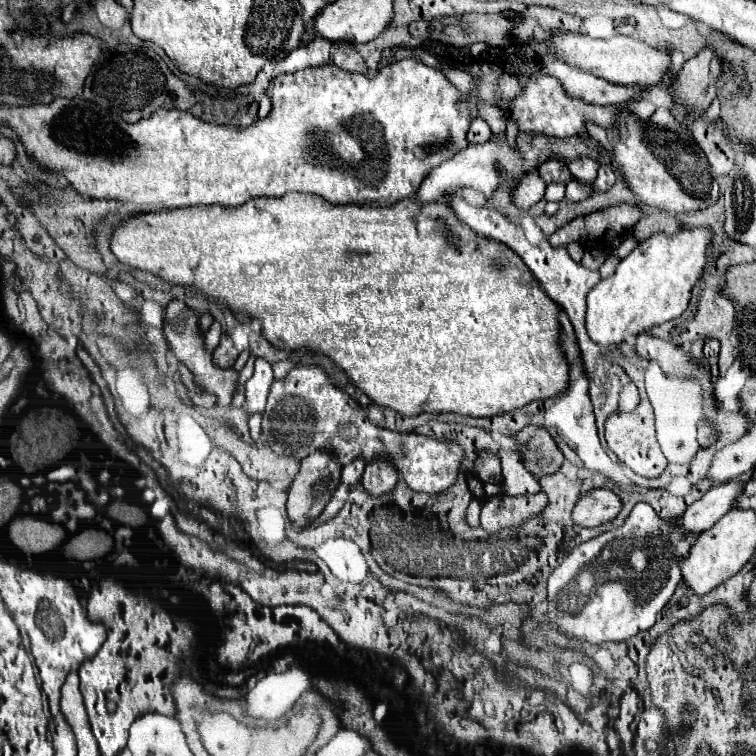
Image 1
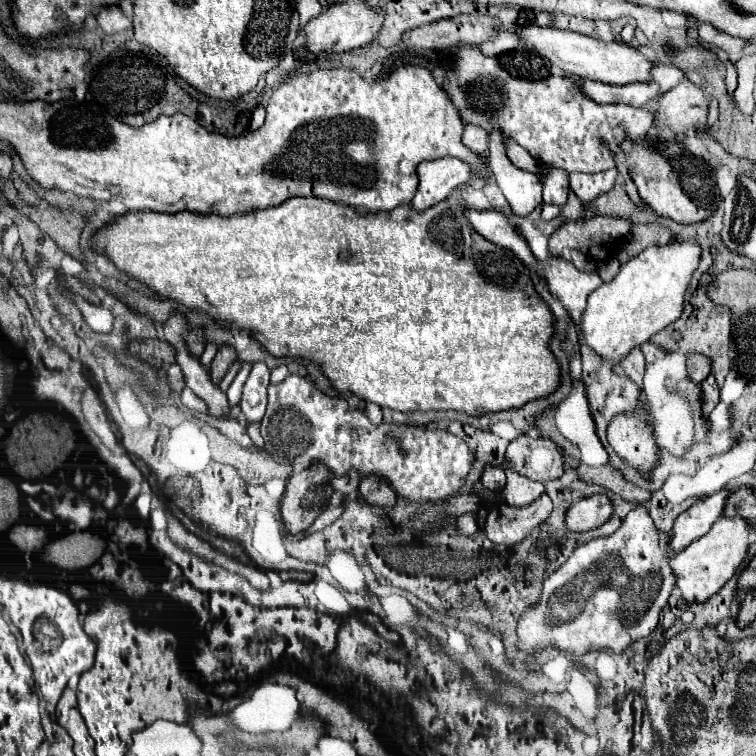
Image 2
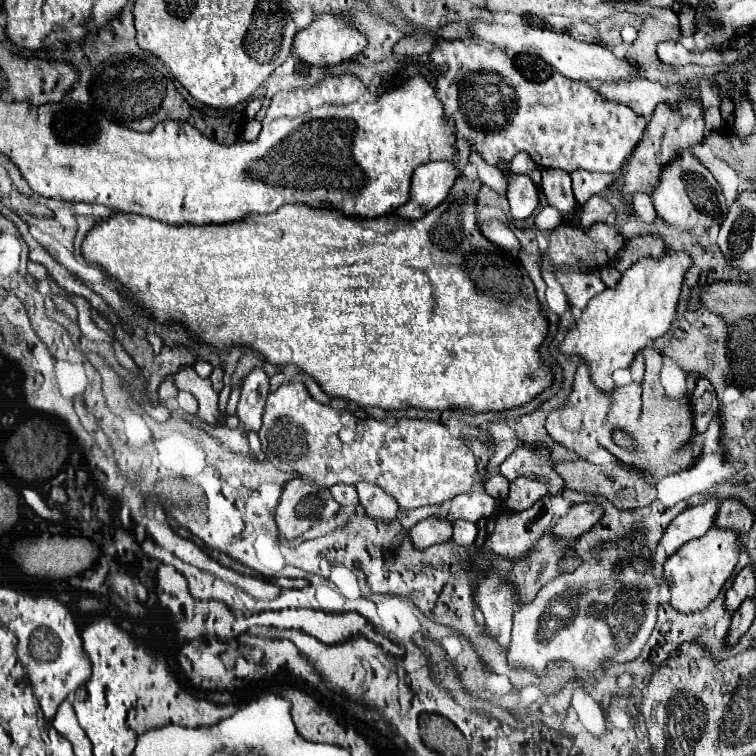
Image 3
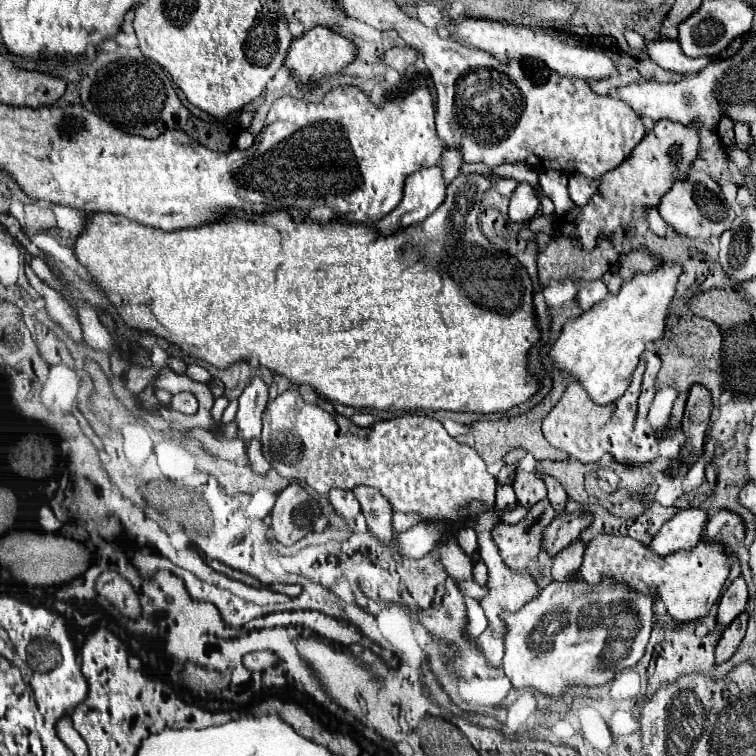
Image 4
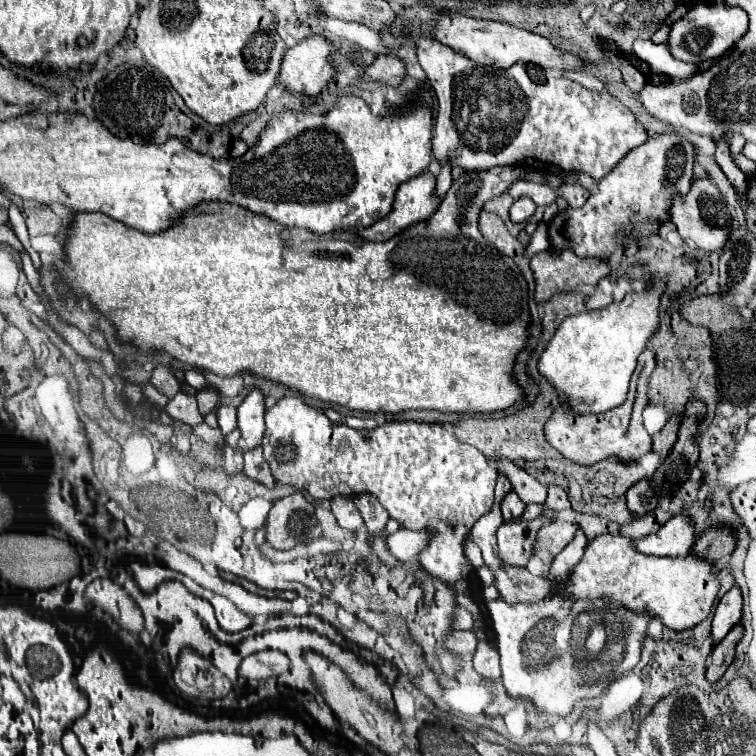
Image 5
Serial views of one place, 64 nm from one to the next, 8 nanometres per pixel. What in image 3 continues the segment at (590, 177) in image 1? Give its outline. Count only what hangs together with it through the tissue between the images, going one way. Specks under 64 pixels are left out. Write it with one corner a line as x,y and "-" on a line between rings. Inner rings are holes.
438,40
436,48
430,52
430,62
434,66
434,70
438,72
438,82
436,82
436,88
438,88
438,96
444,104
444,110
446,110
446,116
452,118
456,122
456,130
458,130
458,136
464,136
464,138
470,138
474,142
474,150
480,152
484,156
484,160
488,164
496,164
500,158
504,160
510,160
516,152
524,150
530,154
530,158
542,166
542,168
562,168
566,172
574,172
574,170
588,170
588,172
616,172
618,168
622,168
622,164
628,160
628,156
632,154
634,146
638,144
638,140
642,138
646,126
648,126
648,120
644,116
638,116
632,108
624,106
624,104
616,104
616,102
606,102
606,100
600,100
600,96
596,96
596,92
592,92
592,88
588,86
588,82
580,82
580,80
570,80
566,76
562,76
560,72
552,72
552,74
540,74
540,68
534,64
538,62
536,56
530,56
526,58
526,76
514,66
514,56
510,52
504,52
504,50
490,50
486,48
486,44
482,42
470,42
466,44
464,40

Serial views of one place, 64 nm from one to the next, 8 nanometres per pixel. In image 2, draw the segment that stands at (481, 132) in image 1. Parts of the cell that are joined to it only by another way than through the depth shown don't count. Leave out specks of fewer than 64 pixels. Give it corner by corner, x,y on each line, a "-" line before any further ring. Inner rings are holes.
468,126
464,130
464,144
472,152
484,152
488,150
488,132
480,126

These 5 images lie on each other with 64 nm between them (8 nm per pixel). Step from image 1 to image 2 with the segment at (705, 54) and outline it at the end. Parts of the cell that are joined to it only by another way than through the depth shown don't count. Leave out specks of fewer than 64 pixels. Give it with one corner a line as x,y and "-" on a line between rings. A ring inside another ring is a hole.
684,76
674,88
660,98
656,110
656,126
670,128
674,132
686,132
688,126
696,130
706,124
708,98
698,82

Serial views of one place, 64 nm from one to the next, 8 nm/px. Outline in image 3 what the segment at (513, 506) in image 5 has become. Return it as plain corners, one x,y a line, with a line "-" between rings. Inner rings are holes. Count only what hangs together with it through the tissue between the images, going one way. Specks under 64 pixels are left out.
496,474
496,476
486,478
486,492
492,498
504,502
506,500
506,494
508,494
508,480
502,474

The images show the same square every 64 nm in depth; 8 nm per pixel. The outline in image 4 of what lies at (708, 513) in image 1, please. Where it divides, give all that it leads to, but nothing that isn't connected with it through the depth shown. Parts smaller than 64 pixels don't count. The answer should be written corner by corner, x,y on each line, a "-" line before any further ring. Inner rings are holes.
704,508
680,510
672,520
662,526
662,532
654,536
650,548
660,556
668,556
678,550
688,550
702,540
706,524
708,512

